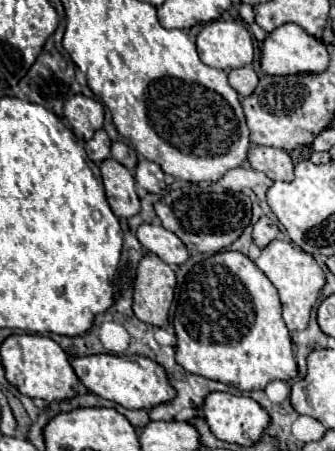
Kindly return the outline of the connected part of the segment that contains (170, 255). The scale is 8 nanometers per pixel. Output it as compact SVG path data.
M141 224L137 228L137 240L141 242L141 246L145 246L149 252L157 254L167 264L179 266L189 258L189 252L183 246L183 242L173 232L165 230L163 226Z

